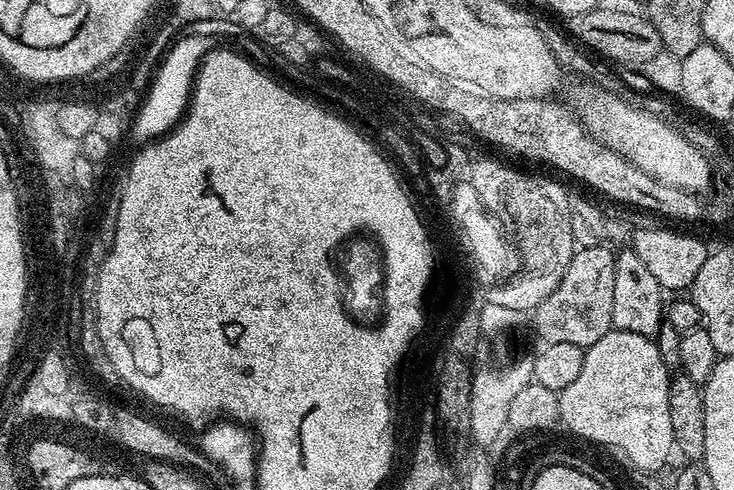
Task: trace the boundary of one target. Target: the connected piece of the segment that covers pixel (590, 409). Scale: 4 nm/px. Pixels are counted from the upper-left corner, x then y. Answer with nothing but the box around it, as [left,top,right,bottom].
[561,330,674,446]

